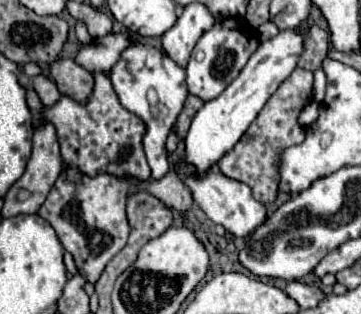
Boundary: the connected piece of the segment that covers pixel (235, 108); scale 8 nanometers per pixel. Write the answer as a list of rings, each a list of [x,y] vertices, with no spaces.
[[[303,24],[297,30],[285,30],[267,42],[261,42],[253,52],[241,74],[213,100],[205,102],[203,108],[195,114],[189,134],[185,138],[185,162],[195,168],[197,176],[205,176],[233,146],[241,140],[249,124],[257,118],[269,96],[279,88],[279,84],[295,70],[297,58],[303,50]]]

